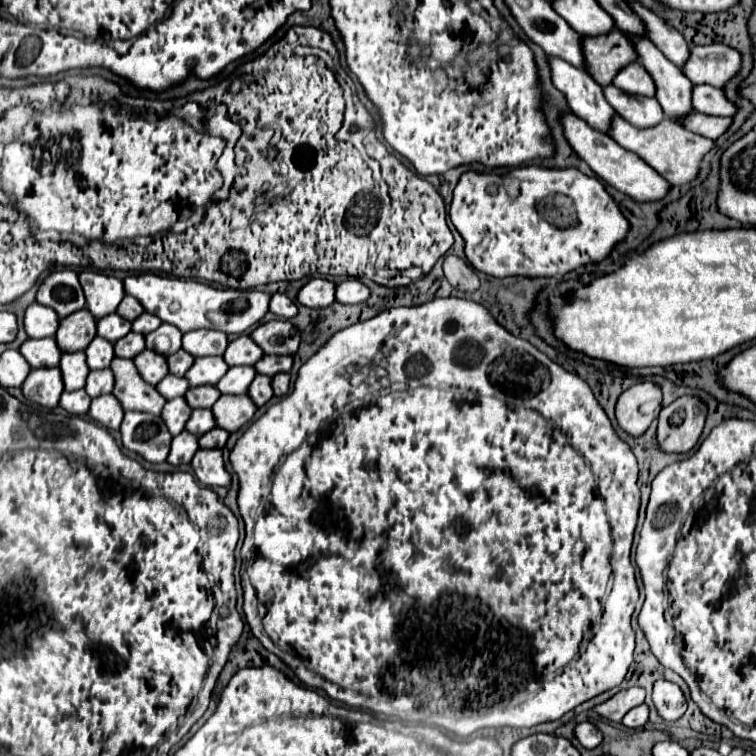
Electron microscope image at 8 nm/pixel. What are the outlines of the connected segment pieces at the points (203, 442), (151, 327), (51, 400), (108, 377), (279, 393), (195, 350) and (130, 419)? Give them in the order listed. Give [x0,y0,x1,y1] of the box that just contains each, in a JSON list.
[[199,427,229,449],[133,311,161,335],[23,369,63,409],[85,369,113,397],[271,373,289,397],[183,329,229,357],[121,411,173,463]]

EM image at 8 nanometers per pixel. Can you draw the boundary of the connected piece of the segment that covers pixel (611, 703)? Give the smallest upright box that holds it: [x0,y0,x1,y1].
[595,687,645,723]

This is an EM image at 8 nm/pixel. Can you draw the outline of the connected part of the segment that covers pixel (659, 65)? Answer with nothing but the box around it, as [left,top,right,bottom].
[629,35,693,121]

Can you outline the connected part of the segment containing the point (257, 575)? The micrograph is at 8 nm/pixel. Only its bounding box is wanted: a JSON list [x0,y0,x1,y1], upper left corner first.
[229,297,641,737]

